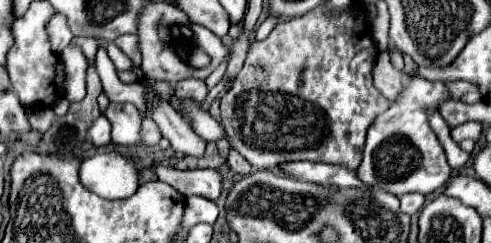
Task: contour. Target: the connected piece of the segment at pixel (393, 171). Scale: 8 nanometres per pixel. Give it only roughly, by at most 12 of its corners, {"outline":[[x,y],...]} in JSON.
{"outline":[[413,78],[367,132],[359,178],[391,194],[449,180],[427,124],[449,92]]}

